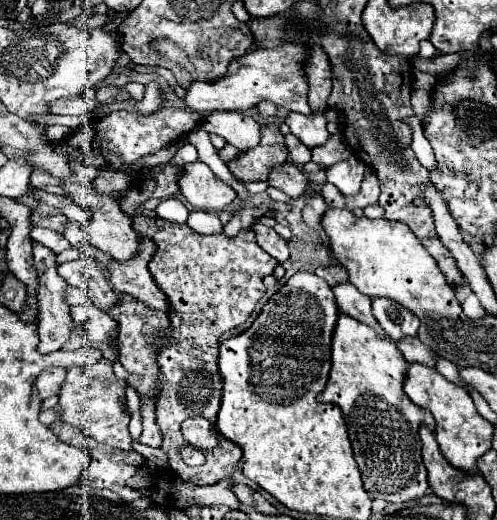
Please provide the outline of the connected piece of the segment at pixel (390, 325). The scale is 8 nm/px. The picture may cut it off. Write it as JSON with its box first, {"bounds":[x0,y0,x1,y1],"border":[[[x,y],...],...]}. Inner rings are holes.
{"bounds":[371,297,419,341],"border":[[[375,297],[371,301],[371,307],[375,319],[391,339],[399,341],[401,337],[417,335],[419,319],[409,309],[403,309],[401,305],[395,305],[395,301],[387,301],[385,297]]]}

